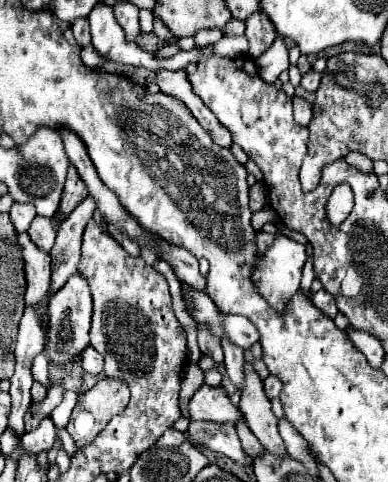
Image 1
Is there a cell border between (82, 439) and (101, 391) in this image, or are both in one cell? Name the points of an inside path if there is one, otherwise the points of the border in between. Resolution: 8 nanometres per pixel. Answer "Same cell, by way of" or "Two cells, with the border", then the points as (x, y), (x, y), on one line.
Same cell, by way of (96, 428)

